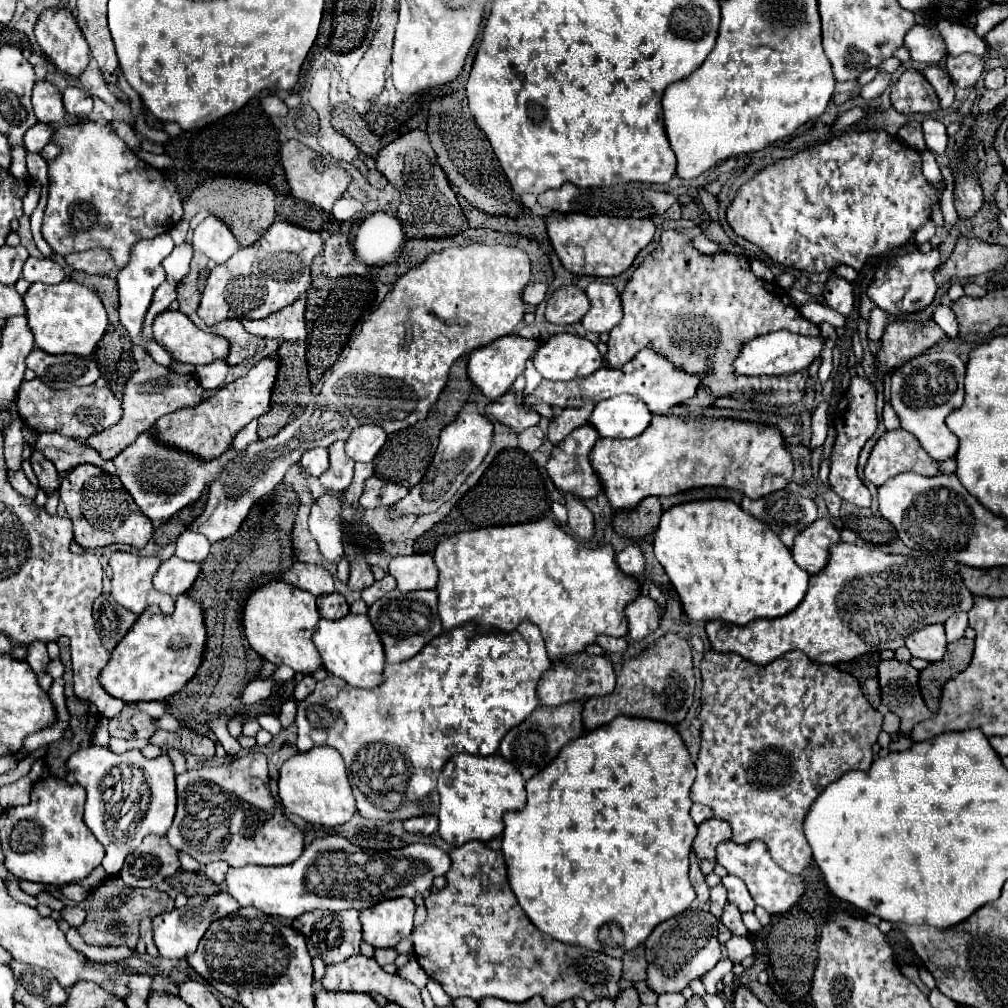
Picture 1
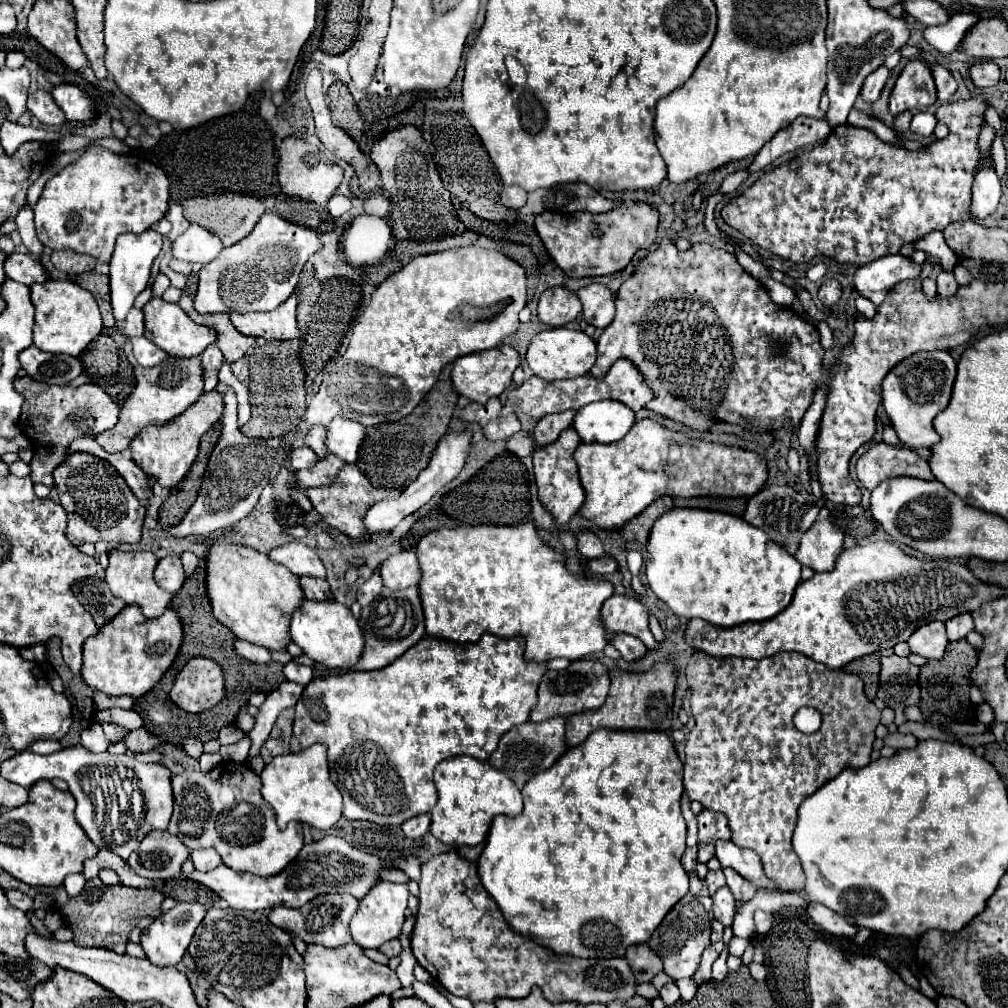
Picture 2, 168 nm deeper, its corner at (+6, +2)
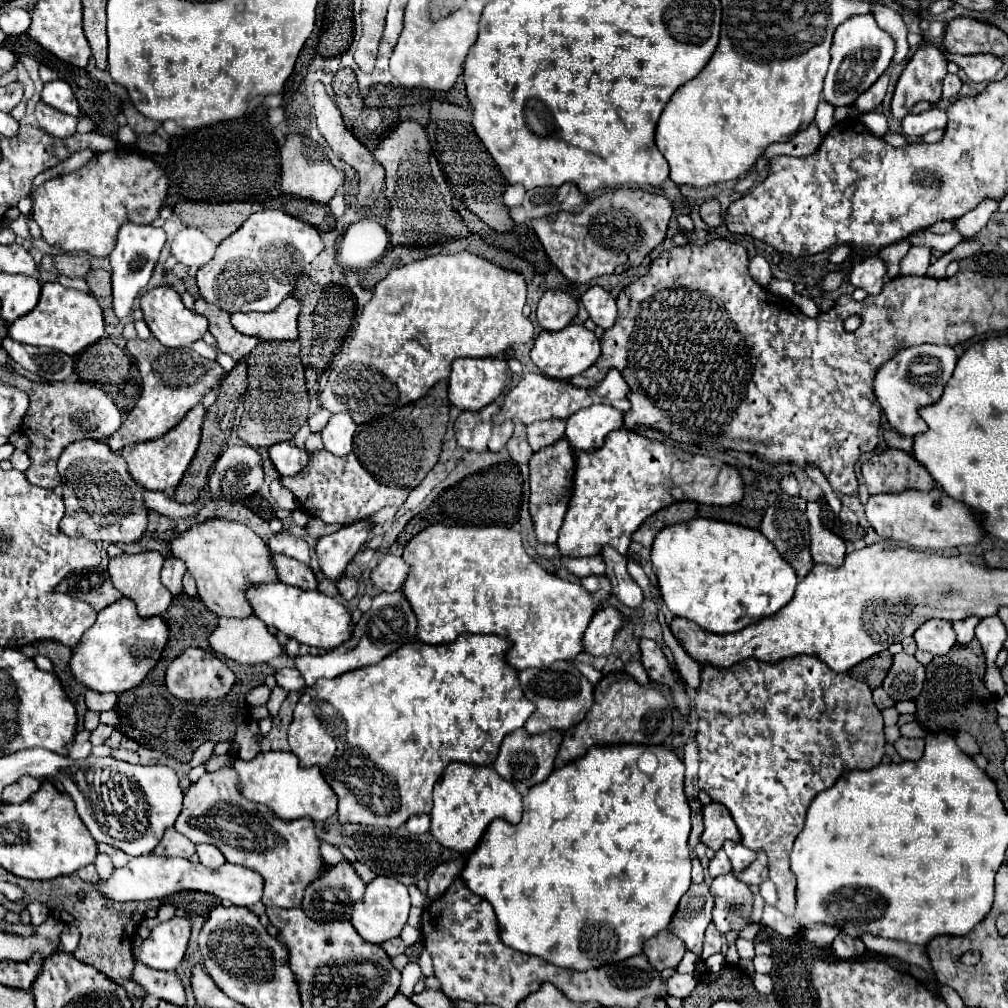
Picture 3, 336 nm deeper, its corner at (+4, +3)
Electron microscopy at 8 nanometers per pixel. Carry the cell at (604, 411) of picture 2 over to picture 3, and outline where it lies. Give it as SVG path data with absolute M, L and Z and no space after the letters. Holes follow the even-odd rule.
M591 405L567 419L565 437L573 449L595 451L603 445L603 439L623 427L623 413L609 405Z

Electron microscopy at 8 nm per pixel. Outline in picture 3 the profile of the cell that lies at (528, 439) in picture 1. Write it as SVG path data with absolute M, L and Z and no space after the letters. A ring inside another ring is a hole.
M511 437L507 443L507 451L509 455L517 461L517 463L527 463L533 455L533 449L529 447L527 439L519 439L519 437Z

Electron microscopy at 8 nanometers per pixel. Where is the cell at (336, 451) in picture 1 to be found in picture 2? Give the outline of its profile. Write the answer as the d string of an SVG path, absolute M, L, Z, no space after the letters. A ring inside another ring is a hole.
M317 424L317 426L311 426L307 430L307 444L309 448L319 456L323 458L327 454L327 448L325 448L325 426Z

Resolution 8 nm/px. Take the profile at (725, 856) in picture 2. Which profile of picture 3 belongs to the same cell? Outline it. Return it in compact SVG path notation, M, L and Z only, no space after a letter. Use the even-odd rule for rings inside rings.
M725 841L725 843L723 843L723 851L727 853L727 857L729 857L731 865L733 865L733 871L743 871L743 869L749 867L749 865L755 861L755 857L757 857L755 851L747 849L745 845L735 843L735 841Z

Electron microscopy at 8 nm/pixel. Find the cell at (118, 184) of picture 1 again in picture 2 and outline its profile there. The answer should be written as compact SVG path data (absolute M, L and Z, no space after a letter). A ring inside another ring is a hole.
M91 146L79 160L65 166L57 176L53 176L37 204L35 212L35 228L39 240L51 250L75 250L81 254L89 254L101 262L109 262L115 246L115 238L125 232L145 232L155 222L159 222L167 212L169 202L169 180L165 172L149 160L143 160L135 154L115 154L107 148Z

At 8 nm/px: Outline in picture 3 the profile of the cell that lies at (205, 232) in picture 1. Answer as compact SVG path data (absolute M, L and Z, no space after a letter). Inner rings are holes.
M185 227L183 231L179 231L171 243L171 255L179 263L189 267L191 265L203 267L205 263L209 263L215 255L215 249L217 249L217 243L209 241L205 233L193 227Z

